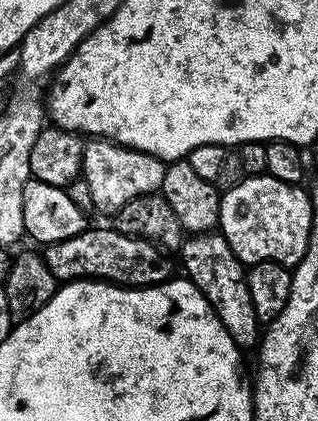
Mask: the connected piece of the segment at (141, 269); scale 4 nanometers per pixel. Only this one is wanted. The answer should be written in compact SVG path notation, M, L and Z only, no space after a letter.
M93 226L86 227L85 231L75 234L75 238L67 238L66 240L60 240L54 244L44 245L43 255L47 266L51 270L51 274L57 279L58 282L68 282L70 280L108 280L110 284L123 284L130 288L150 288L156 284L166 284L170 283L170 279L173 276L173 264L175 268L175 260L171 257L172 255L166 254L162 249L158 248L156 244L152 244L149 240L138 240L136 236L128 236L122 232L117 231L116 228L112 226L106 226L106 228L93 228Z

